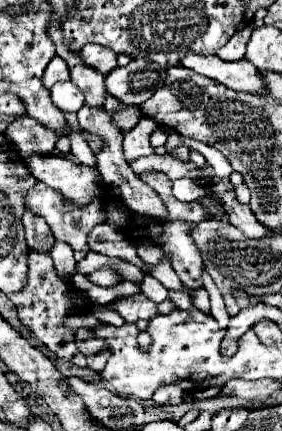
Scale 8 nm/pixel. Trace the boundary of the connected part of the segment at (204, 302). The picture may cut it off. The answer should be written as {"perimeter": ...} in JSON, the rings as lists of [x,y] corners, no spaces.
{"perimeter":[[[202,287],[198,290],[195,290],[192,292],[191,297],[194,307],[206,314],[210,314],[210,299],[205,288]]]}

